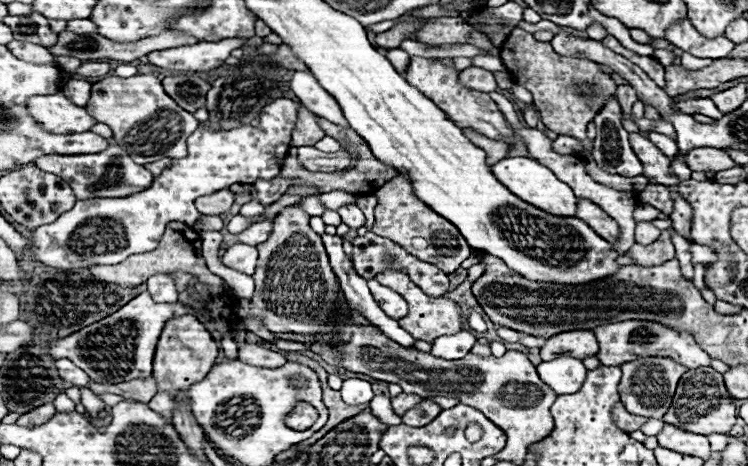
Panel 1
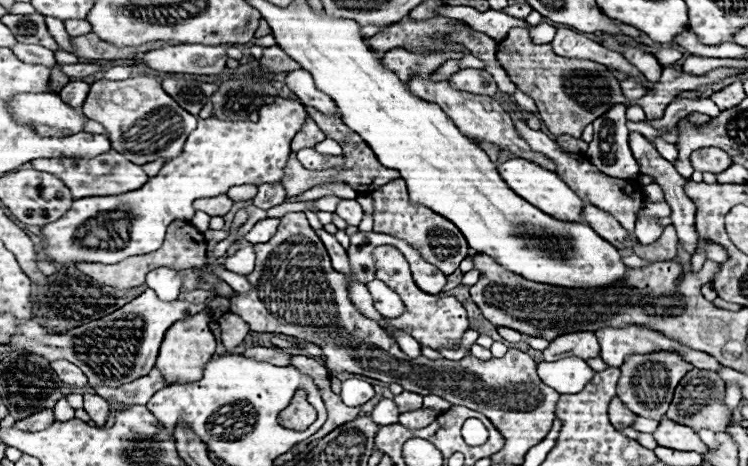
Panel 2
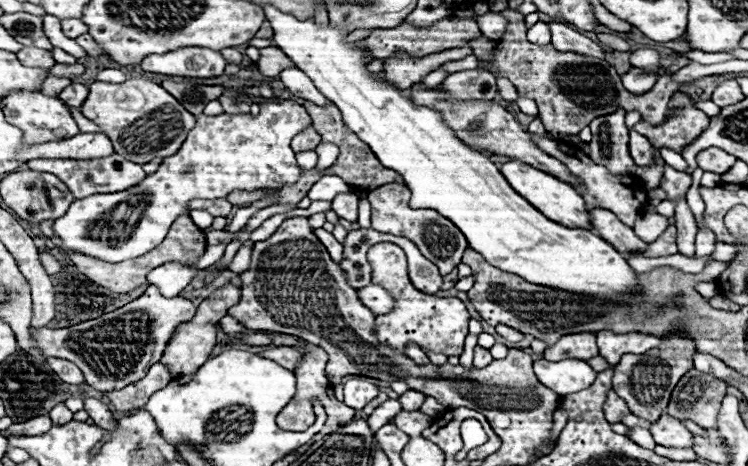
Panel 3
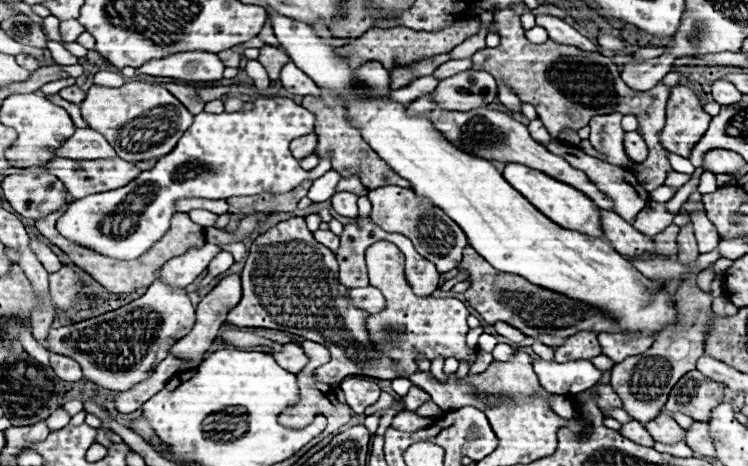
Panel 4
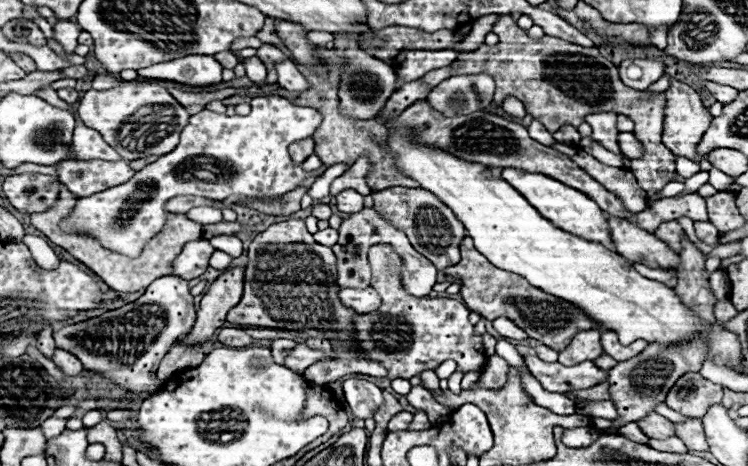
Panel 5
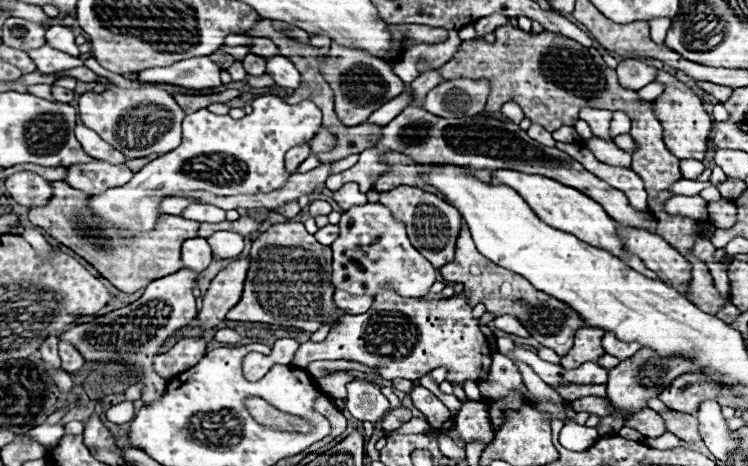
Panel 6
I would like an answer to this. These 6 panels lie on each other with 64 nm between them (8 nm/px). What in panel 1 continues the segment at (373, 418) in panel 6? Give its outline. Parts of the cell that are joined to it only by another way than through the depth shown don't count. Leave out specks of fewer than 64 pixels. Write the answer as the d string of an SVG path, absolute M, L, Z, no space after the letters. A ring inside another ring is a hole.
M358 378L344 380L344 384L340 388L340 394L342 394L342 400L350 406L364 404L364 402L370 402L374 398L370 382L364 382L364 380L358 380Z

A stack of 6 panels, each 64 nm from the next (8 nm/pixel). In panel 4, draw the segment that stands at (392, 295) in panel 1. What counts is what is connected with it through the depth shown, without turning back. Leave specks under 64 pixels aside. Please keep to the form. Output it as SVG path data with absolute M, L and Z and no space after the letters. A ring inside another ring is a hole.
M366 286L366 288L350 288L350 292L346 292L346 296L350 296L350 302L358 308L362 308L364 312L376 314L386 306L386 300L382 296L382 292L374 286Z

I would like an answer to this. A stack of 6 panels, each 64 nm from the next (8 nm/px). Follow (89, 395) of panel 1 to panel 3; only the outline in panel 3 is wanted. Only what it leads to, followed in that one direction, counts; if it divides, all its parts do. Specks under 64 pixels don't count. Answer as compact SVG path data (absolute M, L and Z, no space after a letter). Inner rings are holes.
M86 398L84 400L84 410L88 412L90 418L94 418L96 426L104 428L104 430L116 430L118 422L112 418L112 412L108 410L108 406L96 398Z

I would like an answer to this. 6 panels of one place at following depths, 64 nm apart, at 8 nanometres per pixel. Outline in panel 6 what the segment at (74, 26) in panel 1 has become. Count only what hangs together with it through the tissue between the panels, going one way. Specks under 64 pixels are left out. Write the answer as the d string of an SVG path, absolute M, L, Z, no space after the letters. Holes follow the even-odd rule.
M50 26L44 34L46 38L46 46L50 48L56 48L56 50L62 50L62 52L68 52L72 56L78 56L78 46L74 42L74 32L70 26Z

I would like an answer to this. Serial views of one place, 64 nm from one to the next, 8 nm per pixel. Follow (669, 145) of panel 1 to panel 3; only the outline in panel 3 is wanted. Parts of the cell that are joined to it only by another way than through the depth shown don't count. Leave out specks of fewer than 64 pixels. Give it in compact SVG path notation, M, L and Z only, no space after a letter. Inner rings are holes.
M660 148L660 152L662 152L662 158L666 160L666 164L670 164L674 170L682 170L682 172L686 172L686 170L688 170L686 160L682 160L682 156L680 156L678 152L668 150L668 148Z

